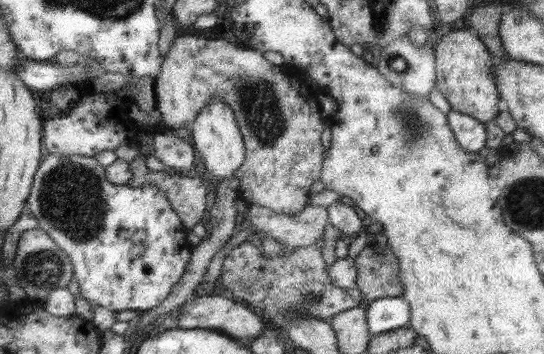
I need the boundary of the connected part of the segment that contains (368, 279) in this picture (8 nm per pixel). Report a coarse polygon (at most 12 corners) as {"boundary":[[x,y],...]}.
{"boundary":[[368,244],[354,287],[368,302],[403,293],[399,259]]}

